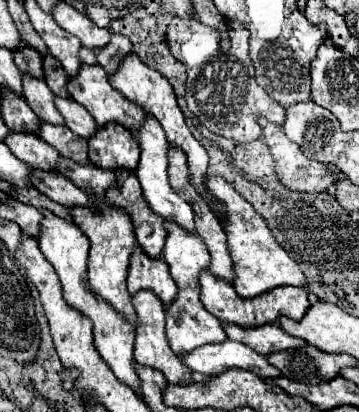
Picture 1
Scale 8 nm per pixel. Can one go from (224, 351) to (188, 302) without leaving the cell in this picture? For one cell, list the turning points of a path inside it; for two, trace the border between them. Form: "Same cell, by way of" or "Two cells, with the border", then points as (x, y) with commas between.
Two cells, with the border (182, 358), (185, 354), (188, 354), (189, 352), (194, 352), (195, 348), (205, 347), (207, 344), (216, 344), (227, 339)

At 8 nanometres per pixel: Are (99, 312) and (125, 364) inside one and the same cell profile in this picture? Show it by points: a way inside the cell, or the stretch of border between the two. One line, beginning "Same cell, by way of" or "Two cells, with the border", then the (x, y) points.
Same cell, by way of (114, 338)

